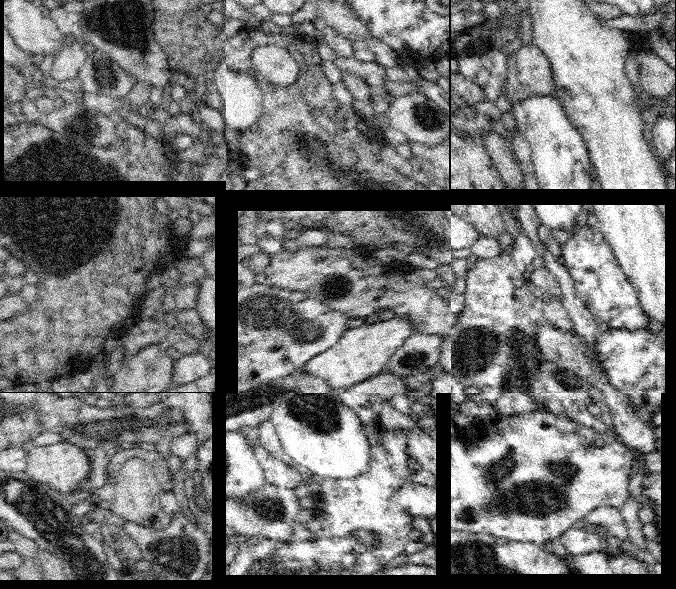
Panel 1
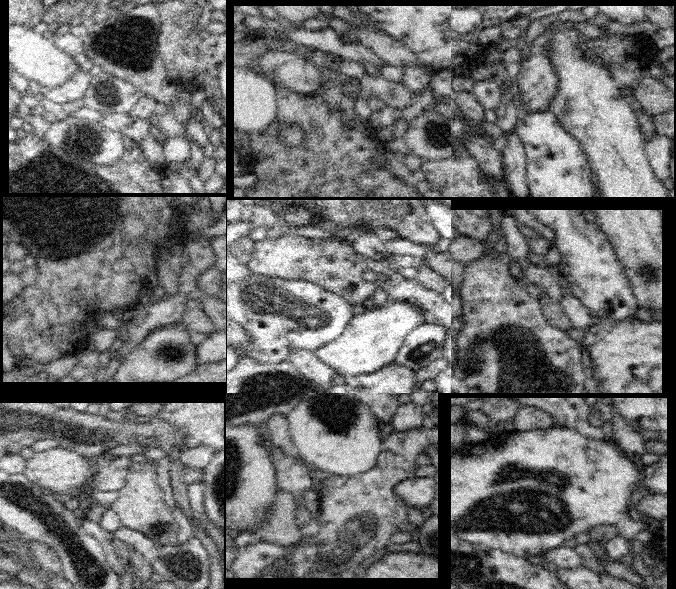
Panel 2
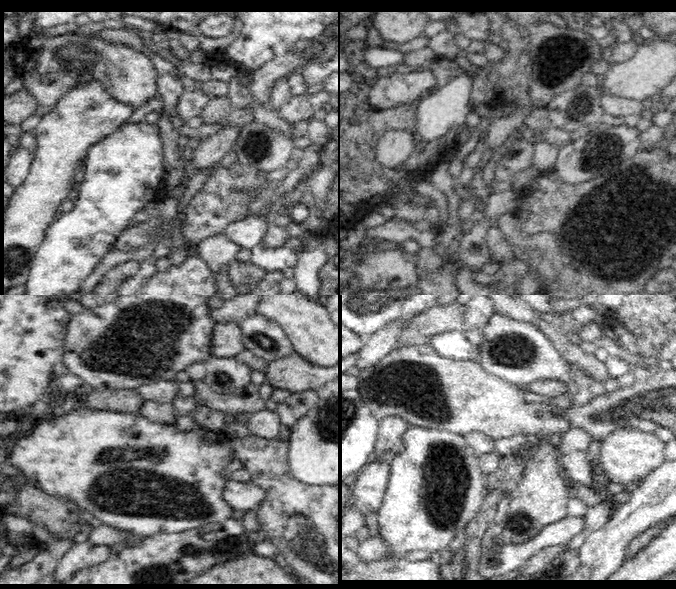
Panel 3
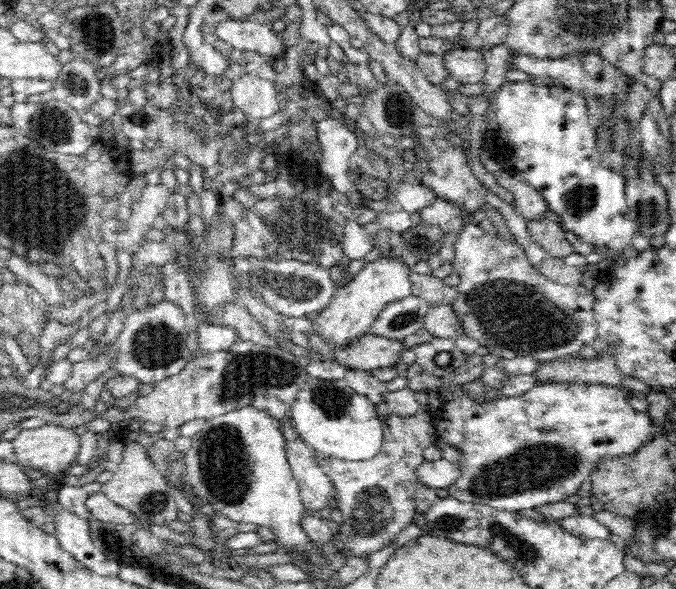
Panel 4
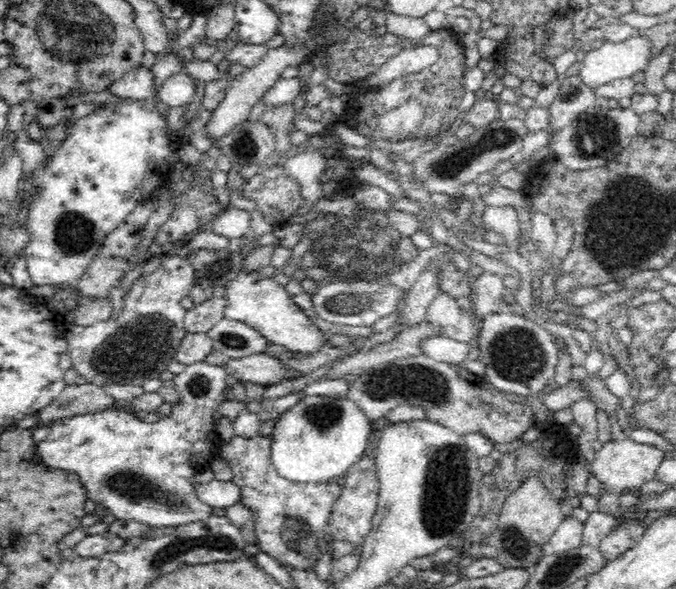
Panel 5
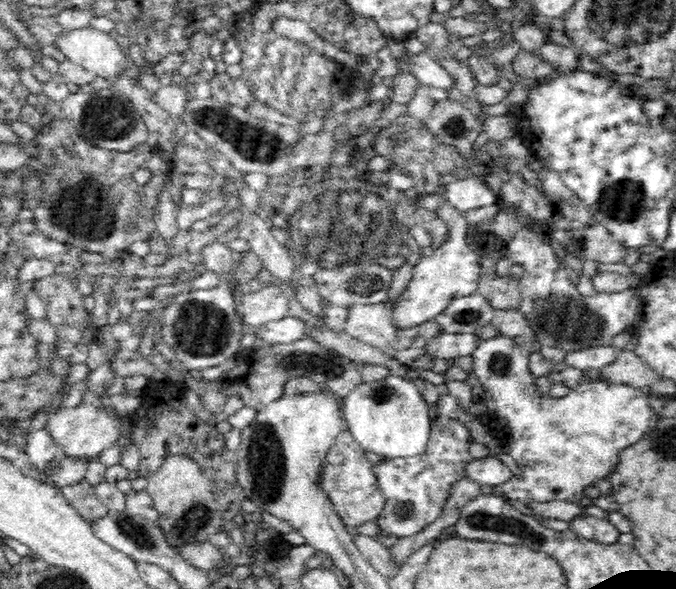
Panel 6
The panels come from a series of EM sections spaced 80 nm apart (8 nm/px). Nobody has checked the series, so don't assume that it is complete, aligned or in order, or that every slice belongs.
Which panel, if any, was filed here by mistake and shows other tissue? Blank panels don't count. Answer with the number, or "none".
none

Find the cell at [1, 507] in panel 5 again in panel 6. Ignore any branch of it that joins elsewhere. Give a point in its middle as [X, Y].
[668, 486]

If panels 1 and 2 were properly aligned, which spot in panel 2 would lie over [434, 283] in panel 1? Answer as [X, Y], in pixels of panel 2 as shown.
[415, 271]

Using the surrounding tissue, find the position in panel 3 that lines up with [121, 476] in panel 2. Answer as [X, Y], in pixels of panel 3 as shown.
[562, 465]

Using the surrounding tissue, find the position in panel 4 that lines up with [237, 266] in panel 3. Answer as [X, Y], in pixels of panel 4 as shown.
[428, 232]

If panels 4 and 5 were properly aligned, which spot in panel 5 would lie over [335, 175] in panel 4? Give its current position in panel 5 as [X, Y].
[311, 202]

